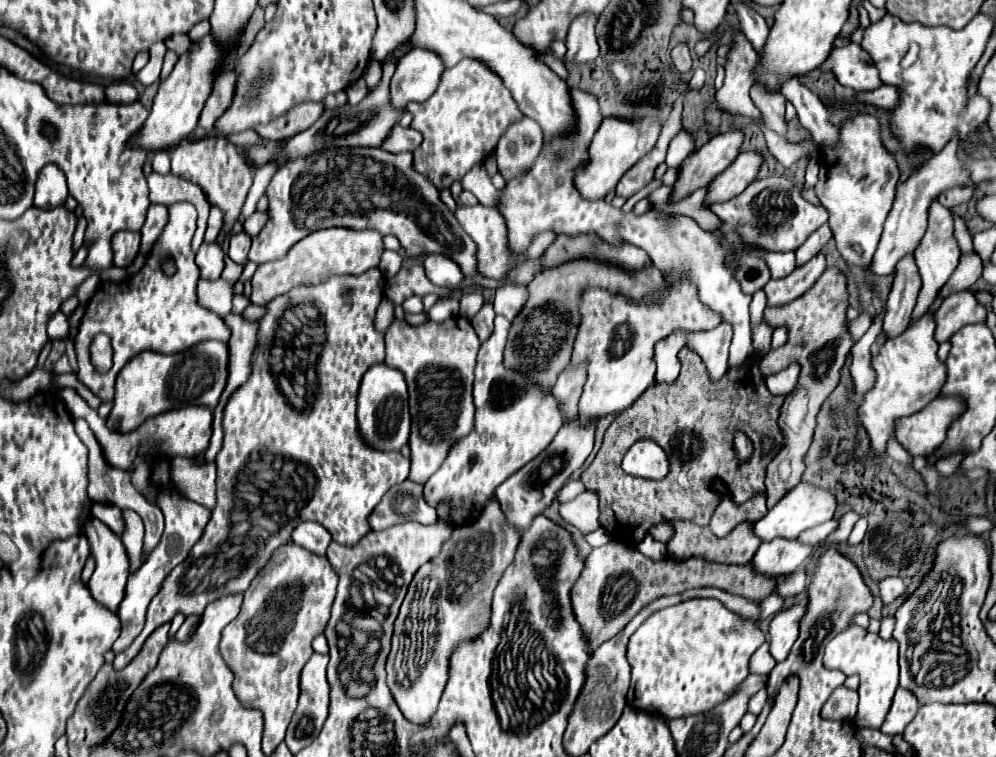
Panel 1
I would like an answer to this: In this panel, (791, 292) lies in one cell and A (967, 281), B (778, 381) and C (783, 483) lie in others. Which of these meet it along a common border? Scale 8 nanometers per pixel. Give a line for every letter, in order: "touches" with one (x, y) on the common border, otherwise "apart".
A: apart
B: apart
C: touches (802, 295)

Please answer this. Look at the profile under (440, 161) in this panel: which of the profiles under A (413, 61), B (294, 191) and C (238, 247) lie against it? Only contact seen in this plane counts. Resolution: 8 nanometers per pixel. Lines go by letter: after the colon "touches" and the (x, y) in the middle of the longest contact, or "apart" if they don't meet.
A: touches (431, 94)
B: touches (421, 174)
C: apart

